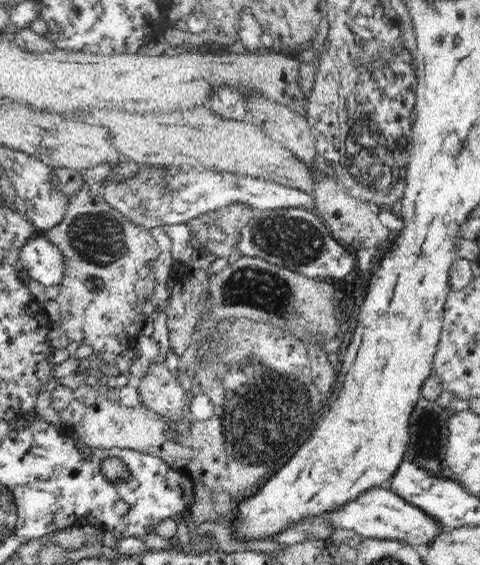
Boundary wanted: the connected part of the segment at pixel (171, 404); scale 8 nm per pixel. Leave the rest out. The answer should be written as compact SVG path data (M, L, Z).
M165 363L161 365L150 365L147 370L147 374L139 379L138 394L140 395L141 402L145 404L149 409L155 411L158 415L162 417L167 417L171 422L182 422L182 417L184 408L186 408L186 392L183 390L185 388L183 381L179 380L177 375L172 374Z

